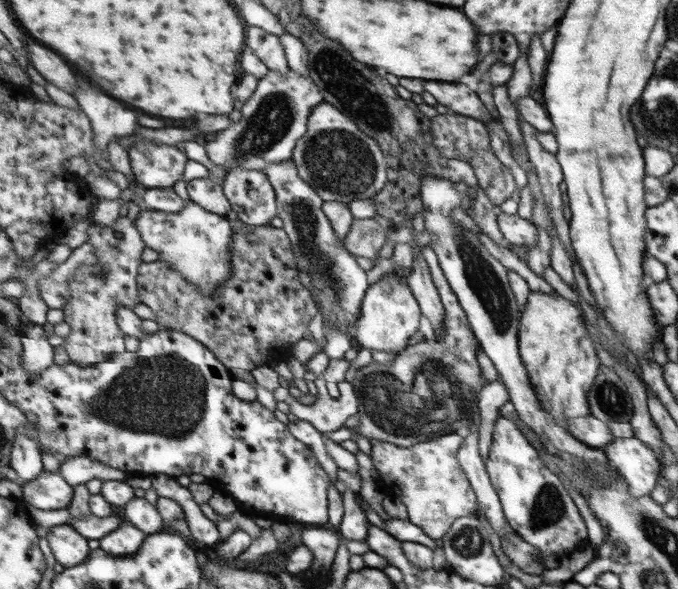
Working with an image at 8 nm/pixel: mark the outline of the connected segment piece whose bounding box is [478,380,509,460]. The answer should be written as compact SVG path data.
M498 380L484 385L478 392L478 408L481 414L479 427L479 453L485 460L493 439L494 421L498 417L496 410L509 400L507 388Z

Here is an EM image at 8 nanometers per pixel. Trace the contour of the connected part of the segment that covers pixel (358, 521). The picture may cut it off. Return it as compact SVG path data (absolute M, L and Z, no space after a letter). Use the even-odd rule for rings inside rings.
M352 492L344 494L343 519L336 530L338 530L340 536L347 540L366 541L369 521L354 496L355 493L352 494Z

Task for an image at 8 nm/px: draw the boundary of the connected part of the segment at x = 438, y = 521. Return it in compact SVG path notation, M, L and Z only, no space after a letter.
M449 433L415 444L414 446L396 446L395 443L382 442L376 438L370 438L372 446L372 462L378 470L380 485L384 493L398 497L408 511L409 521L419 526L431 539L435 540L446 536L451 526L462 516L472 516L476 510L477 496L474 496L470 483L462 472L462 464L456 460L458 448L463 446L466 438L457 433Z

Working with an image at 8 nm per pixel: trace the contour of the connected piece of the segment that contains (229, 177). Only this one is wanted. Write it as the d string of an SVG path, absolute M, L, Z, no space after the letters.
M232 168L226 173L222 185L223 194L237 214L238 221L251 226L265 226L270 225L271 219L277 216L274 187L265 171Z

